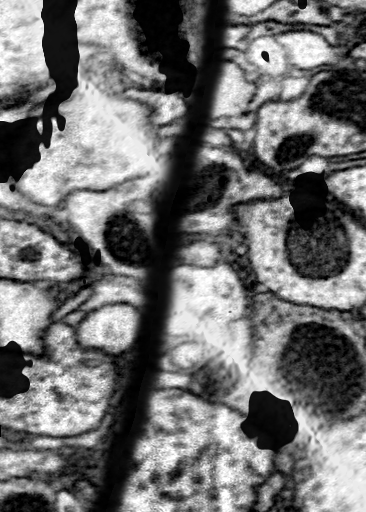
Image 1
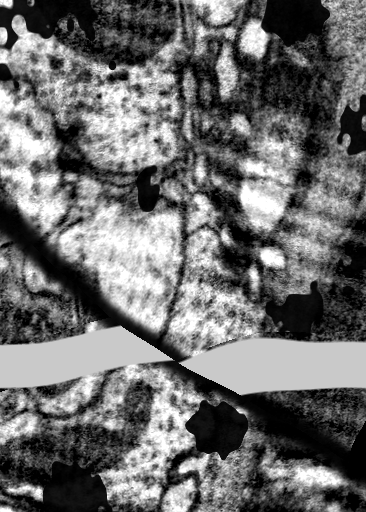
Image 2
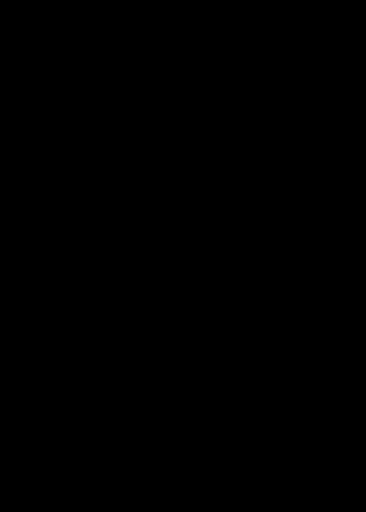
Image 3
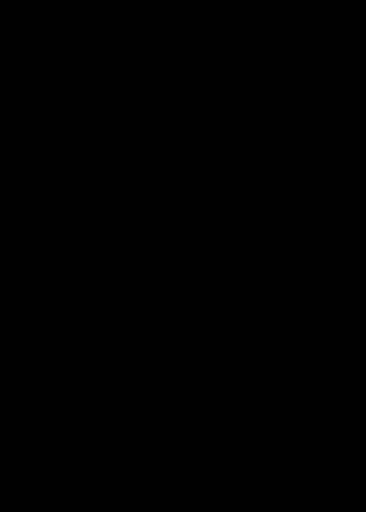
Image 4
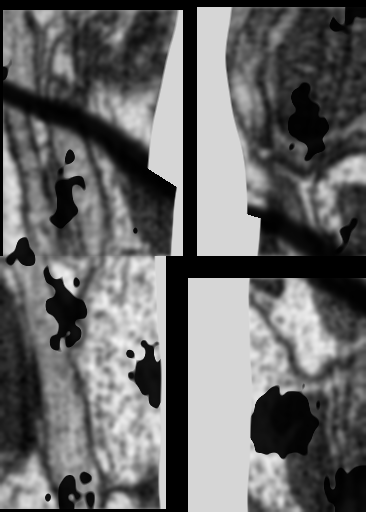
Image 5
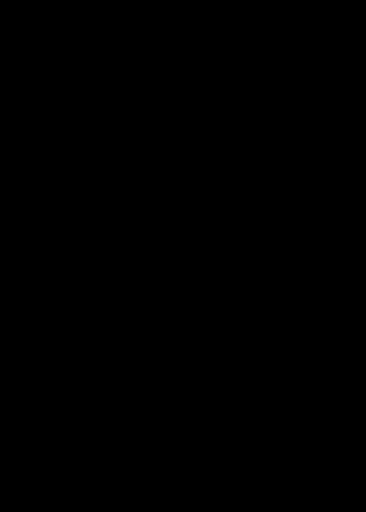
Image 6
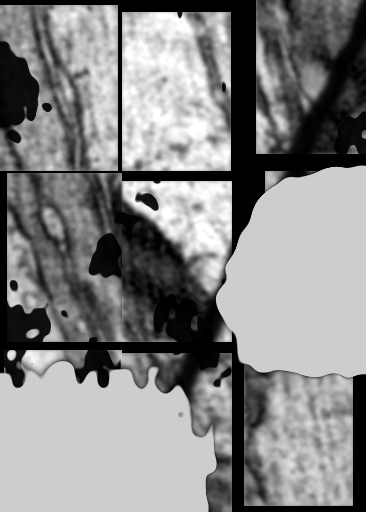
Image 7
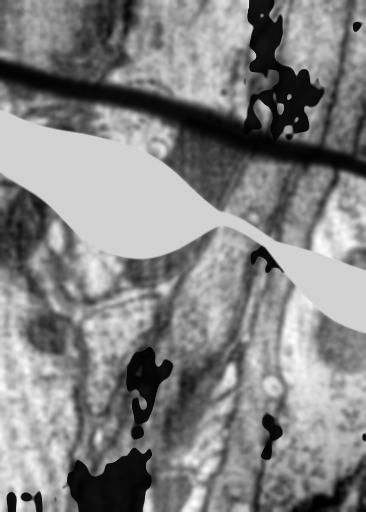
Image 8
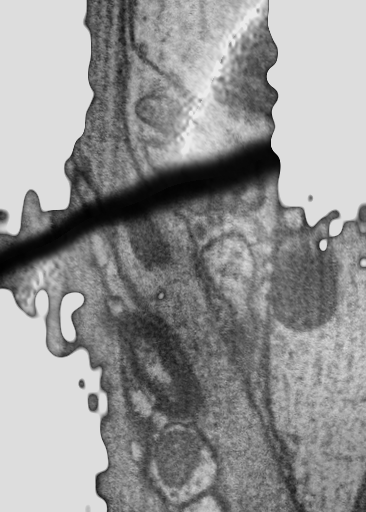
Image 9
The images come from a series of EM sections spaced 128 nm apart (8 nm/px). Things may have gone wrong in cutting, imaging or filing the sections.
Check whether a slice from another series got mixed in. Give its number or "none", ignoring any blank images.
1

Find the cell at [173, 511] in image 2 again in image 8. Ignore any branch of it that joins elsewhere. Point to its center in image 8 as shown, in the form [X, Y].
[163, 504]

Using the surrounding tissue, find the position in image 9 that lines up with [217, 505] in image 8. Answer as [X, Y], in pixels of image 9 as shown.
[121, 479]

